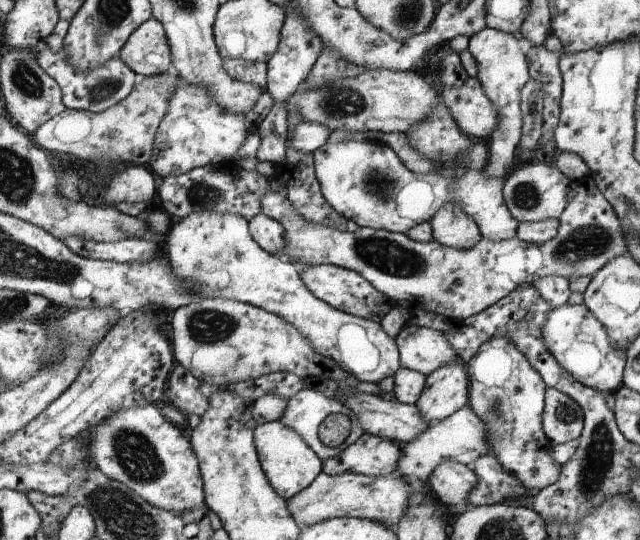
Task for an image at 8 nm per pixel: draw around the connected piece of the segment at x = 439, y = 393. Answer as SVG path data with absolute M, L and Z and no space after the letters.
M460 360L427 376L426 387L416 405L424 421L436 423L469 405L469 395L469 369Z

